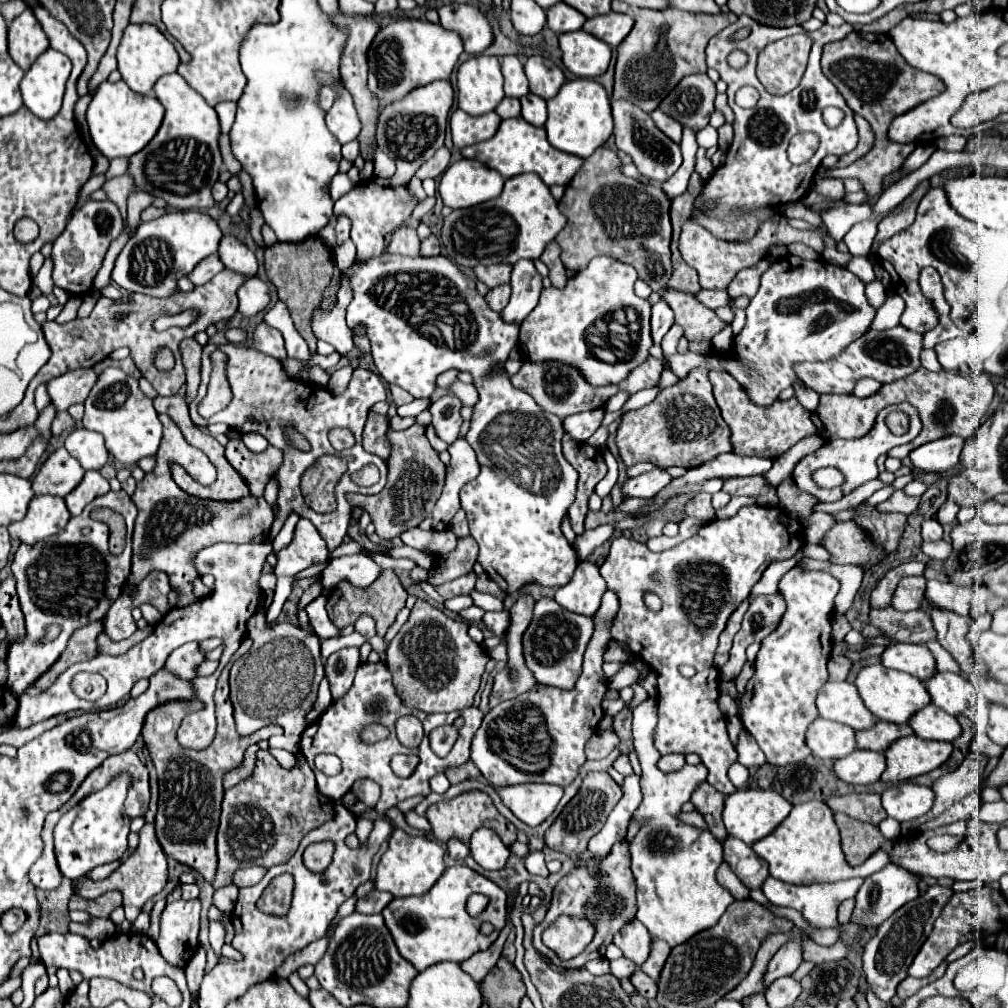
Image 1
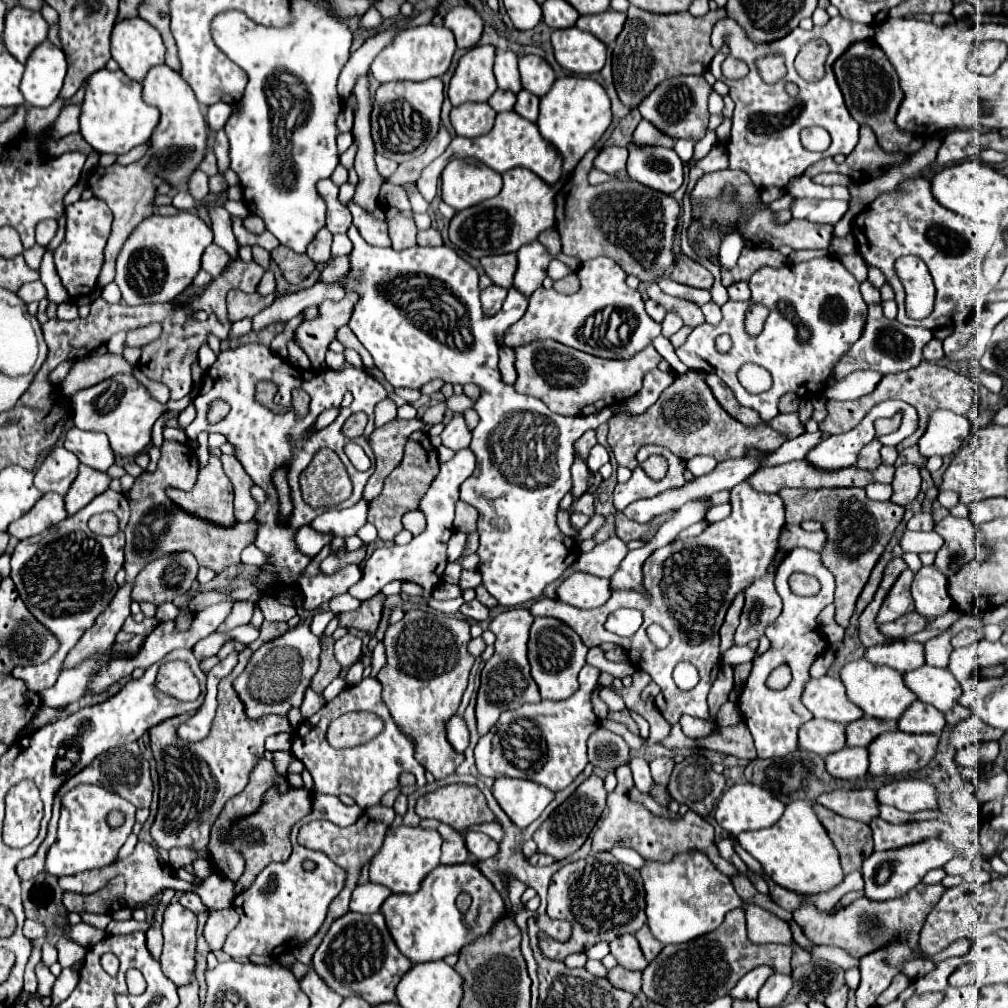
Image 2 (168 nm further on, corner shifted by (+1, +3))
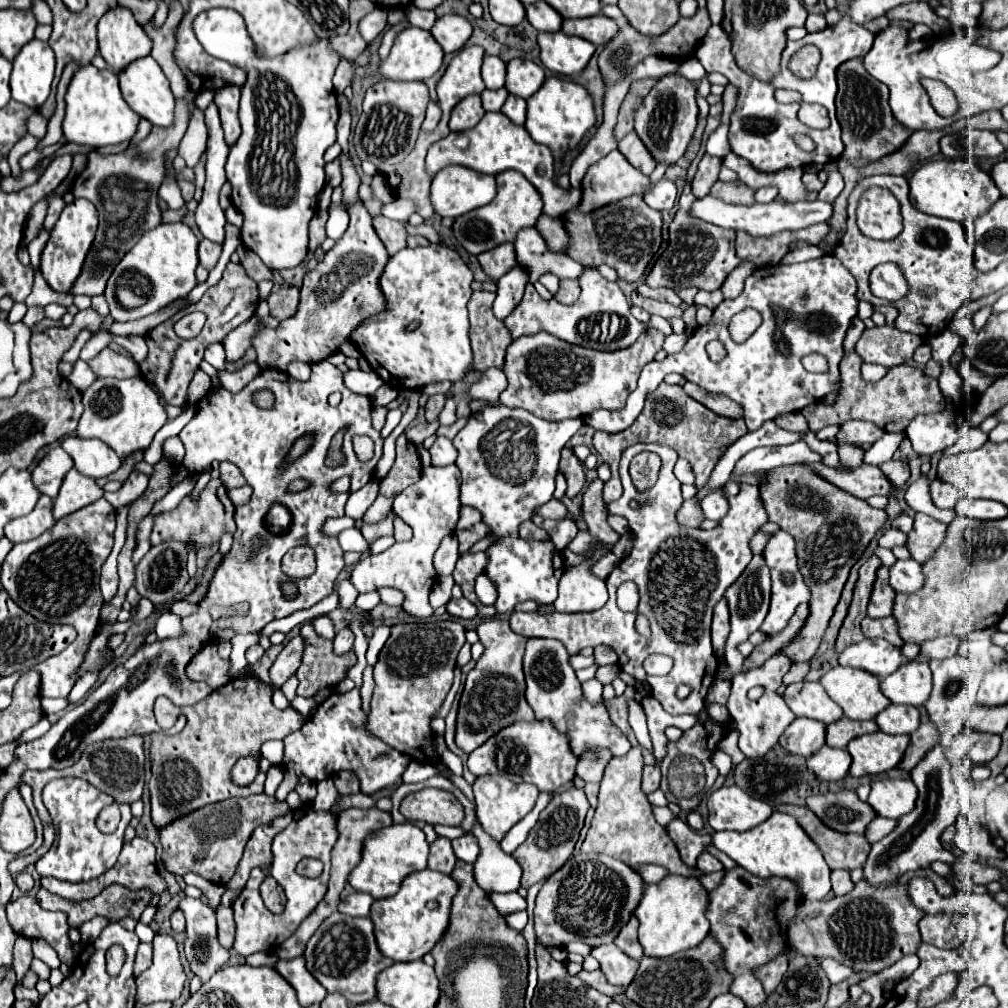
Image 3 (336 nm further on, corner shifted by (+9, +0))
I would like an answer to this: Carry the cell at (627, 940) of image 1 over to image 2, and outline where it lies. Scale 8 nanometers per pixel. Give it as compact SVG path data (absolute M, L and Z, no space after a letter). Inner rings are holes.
M624 934L616 940L612 940L610 942L610 954L618 960L620 966L624 966L628 970L644 970L648 966L634 934Z

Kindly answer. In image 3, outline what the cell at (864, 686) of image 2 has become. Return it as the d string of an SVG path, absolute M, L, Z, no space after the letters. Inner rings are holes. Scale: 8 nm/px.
M834 667L822 675L820 685L826 689L830 699L838 703L848 719L874 719L890 699L880 691L880 679L860 669Z

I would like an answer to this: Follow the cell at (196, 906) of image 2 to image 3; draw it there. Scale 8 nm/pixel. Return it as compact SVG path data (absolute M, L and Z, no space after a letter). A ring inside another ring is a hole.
M186 897L180 901L180 909L186 915L186 961L190 971L206 983L222 965L228 963L230 951L218 943L216 913L206 903Z

